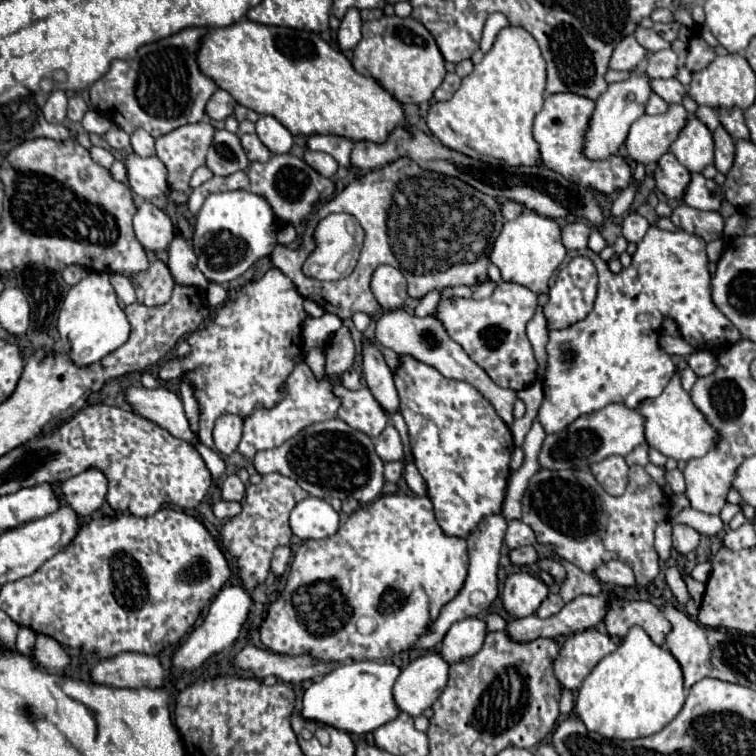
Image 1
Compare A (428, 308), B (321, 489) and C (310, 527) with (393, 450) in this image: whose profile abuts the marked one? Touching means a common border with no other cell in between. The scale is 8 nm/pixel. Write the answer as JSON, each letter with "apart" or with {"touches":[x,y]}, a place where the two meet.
{"A":"apart","B":{"touches":[376,451]},"C":"apart"}

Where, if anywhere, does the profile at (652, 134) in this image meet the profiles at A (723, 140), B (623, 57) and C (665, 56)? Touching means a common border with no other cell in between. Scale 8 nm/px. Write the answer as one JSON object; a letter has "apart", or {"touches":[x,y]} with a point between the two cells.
{"A":"apart","B":"apart","C":"apart"}

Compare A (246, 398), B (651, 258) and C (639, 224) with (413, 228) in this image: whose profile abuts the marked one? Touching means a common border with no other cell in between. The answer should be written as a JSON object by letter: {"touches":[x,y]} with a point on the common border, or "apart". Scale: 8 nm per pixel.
{"A":{"touches":[290,280]},"B":"apart","C":"apart"}

